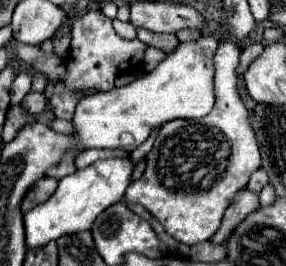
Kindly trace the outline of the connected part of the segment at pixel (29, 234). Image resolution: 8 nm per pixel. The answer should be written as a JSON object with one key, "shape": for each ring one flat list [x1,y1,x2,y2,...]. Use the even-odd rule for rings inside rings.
{"shape":[[111,158,111,160,99,160,87,166,85,170,77,170,75,174,59,180,57,190,49,200,23,214,27,250,43,248,47,242,57,240,65,234,77,234,89,230,95,218,105,208,121,200,125,188,131,182,131,174,133,174,133,164,129,162,129,158]]}

